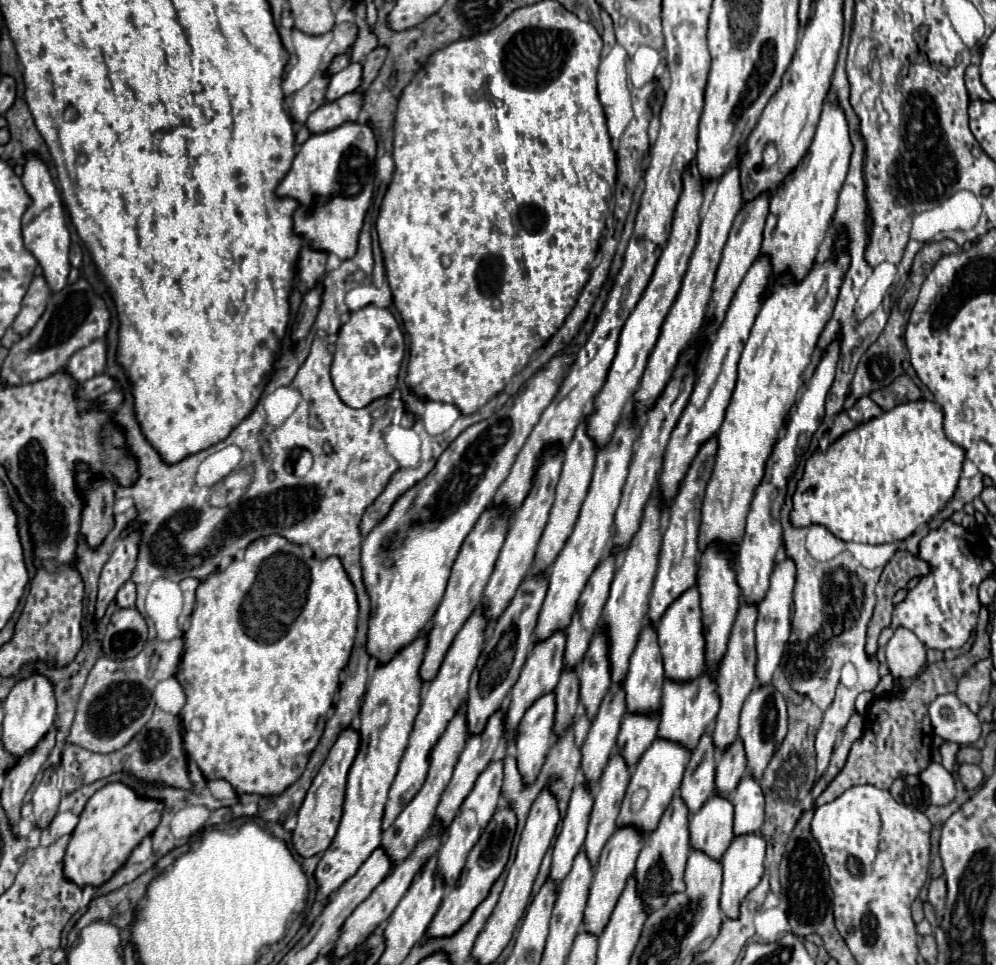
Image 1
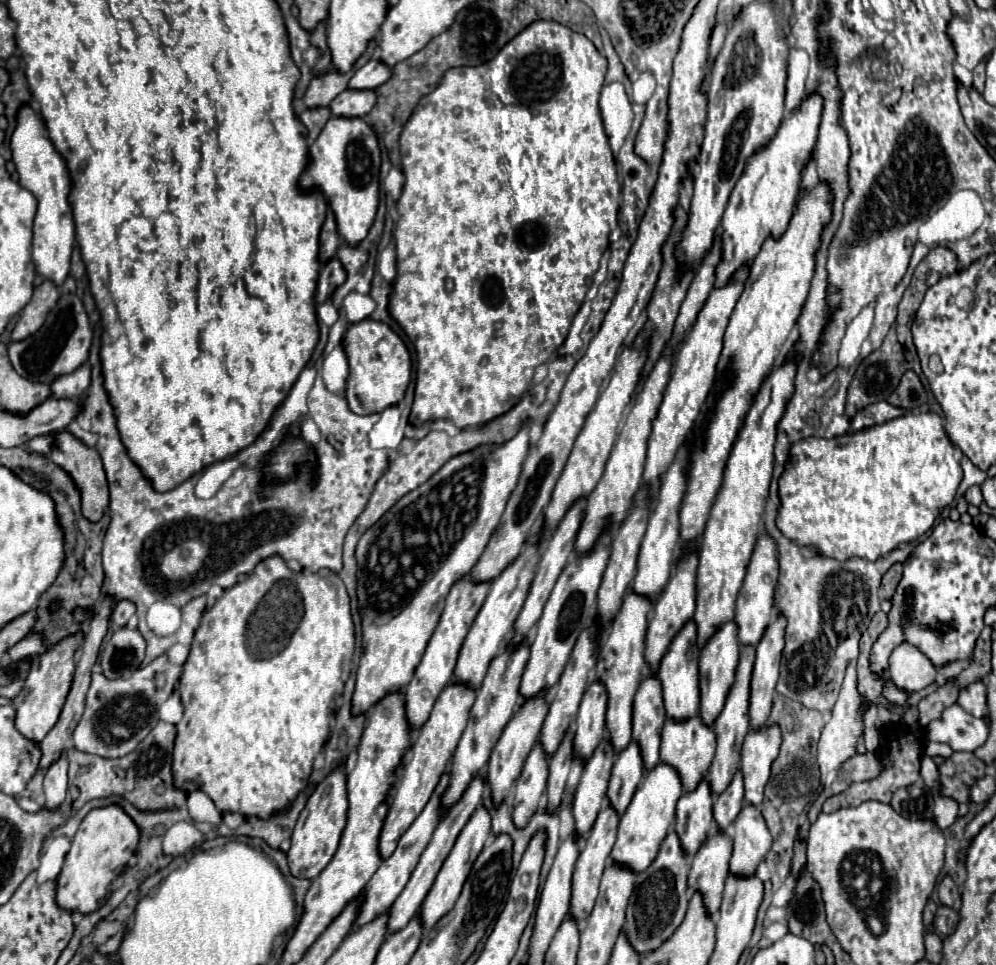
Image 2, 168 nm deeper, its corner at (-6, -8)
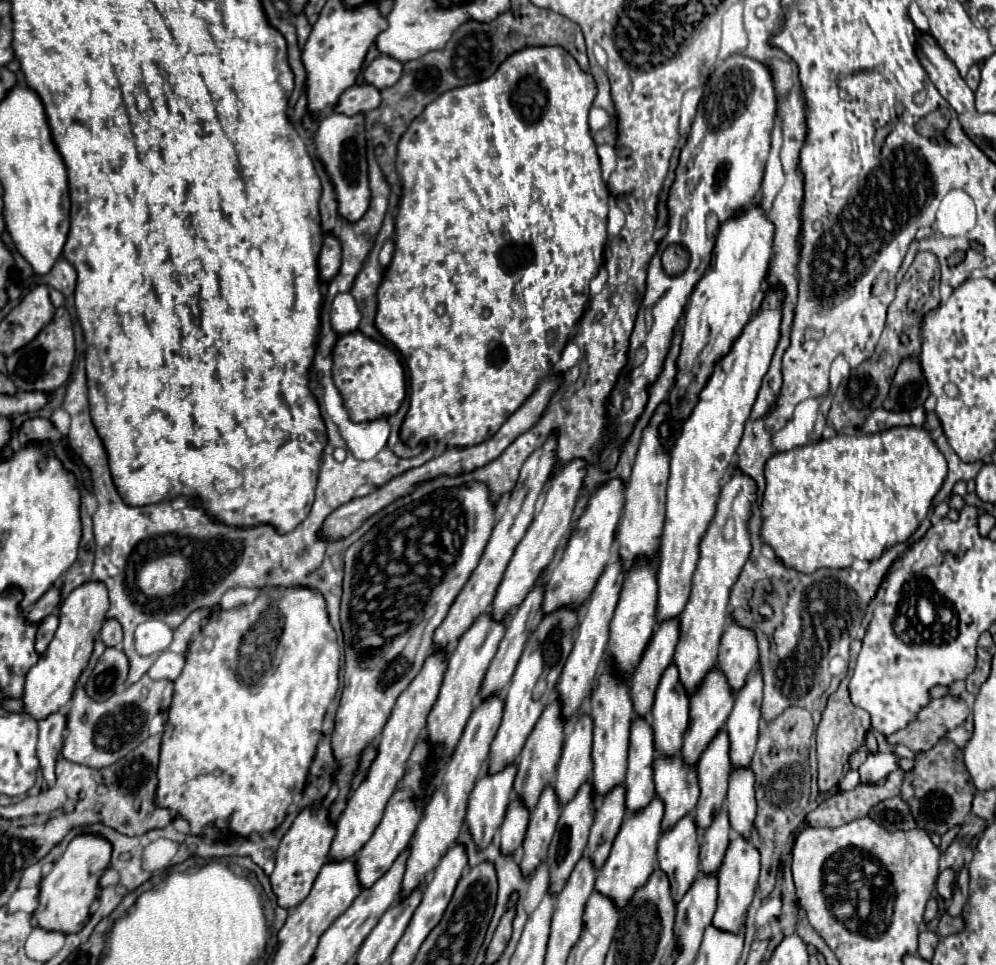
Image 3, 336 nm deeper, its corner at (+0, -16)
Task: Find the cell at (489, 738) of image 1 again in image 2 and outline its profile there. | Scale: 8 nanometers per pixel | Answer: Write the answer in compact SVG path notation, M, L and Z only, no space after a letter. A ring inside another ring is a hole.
M475 776L475 778L471 780L471 784L467 786L467 790L463 792L461 800L459 800L457 804L453 804L451 808L447 808L447 812L445 812L443 818L439 820L439 824L437 824L437 828L435 828L435 832L433 832L433 838L431 838L429 846L425 848L425 852L421 854L421 860L419 860L417 868L413 870L413 874L411 874L411 878L409 878L405 890L399 894L399 898L393 902L393 906L391 906L391 910L389 910L389 932L397 932L397 930L405 928L405 924L411 920L411 916L415 916L415 914L419 912L419 908L421 908L421 904L423 904L423 900L425 900L425 896L427 896L427 892L429 892L429 888L431 888L431 884L433 884L437 872L441 870L441 866L443 866L447 854L451 852L451 848L453 848L453 844L455 844L459 832L461 832L463 826L467 824L467 820L469 820L469 816L473 814L473 810L479 806L485 786L487 786L487 778L485 778L485 776Z

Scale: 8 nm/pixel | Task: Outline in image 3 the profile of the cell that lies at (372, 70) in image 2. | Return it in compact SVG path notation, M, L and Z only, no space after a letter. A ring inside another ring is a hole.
M379 56L375 58L363 72L363 78L367 84L373 84L375 88L383 90L391 84L395 84L399 80L399 76L403 74L403 64L399 64L399 60L391 58L391 56Z

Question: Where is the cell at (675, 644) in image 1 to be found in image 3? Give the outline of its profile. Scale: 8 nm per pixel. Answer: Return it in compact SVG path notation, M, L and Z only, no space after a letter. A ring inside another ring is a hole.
M673 664L665 670L659 682L651 714L657 754L671 756L671 752L679 752L689 724L689 696L679 684L679 674Z

